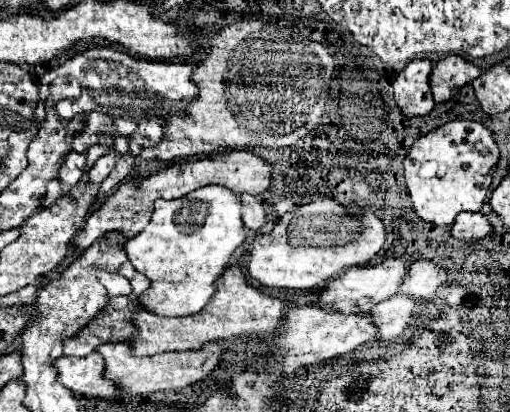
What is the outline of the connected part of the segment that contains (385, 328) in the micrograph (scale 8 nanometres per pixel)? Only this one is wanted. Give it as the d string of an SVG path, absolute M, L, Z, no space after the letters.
M396 294L394 298L388 298L374 306L368 316L370 322L378 328L378 340L394 340L402 330L406 328L406 322L410 320L414 306L418 306L416 298Z

